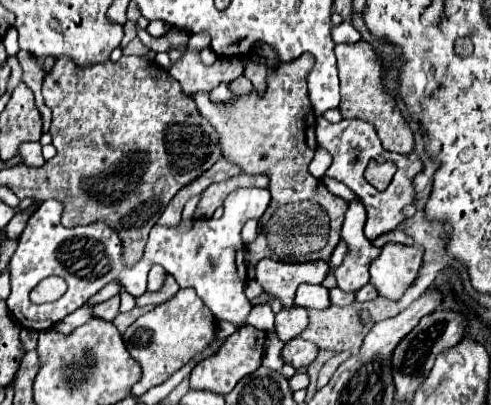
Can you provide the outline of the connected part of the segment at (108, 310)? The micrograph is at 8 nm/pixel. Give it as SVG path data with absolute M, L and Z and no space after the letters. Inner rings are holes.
M114 296L102 304L96 304L92 308L92 318L102 318L106 322L112 322L114 316L118 314L118 306L120 306L120 296Z

